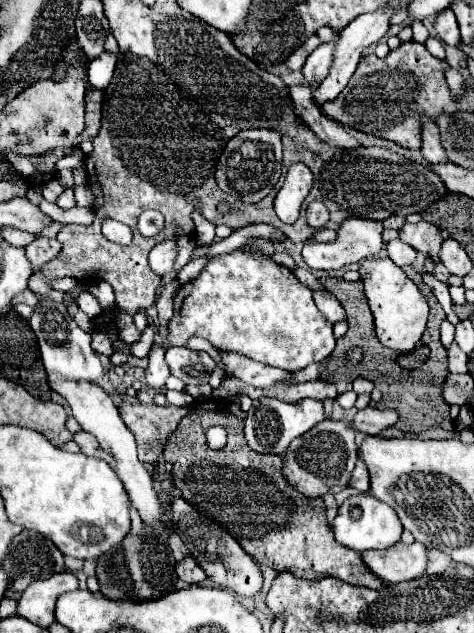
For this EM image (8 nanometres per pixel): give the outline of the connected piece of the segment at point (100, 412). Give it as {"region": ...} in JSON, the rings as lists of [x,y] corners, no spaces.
{"region":[[[58,376],[50,378],[50,388],[54,392],[58,392],[60,396],[66,398],[66,402],[70,404],[72,416],[78,420],[78,424],[82,426],[82,430],[94,434],[100,442],[100,446],[110,452],[116,458],[116,474],[120,476],[120,480],[124,482],[124,488],[128,490],[128,496],[132,500],[132,506],[138,510],[142,522],[152,528],[154,524],[162,522],[162,508],[158,502],[158,496],[154,492],[152,486],[152,476],[150,472],[144,468],[144,464],[138,460],[136,456],[136,442],[132,432],[126,428],[126,424],[122,422],[118,408],[114,406],[112,398],[94,382],[72,382],[72,380],[60,380]]]}

